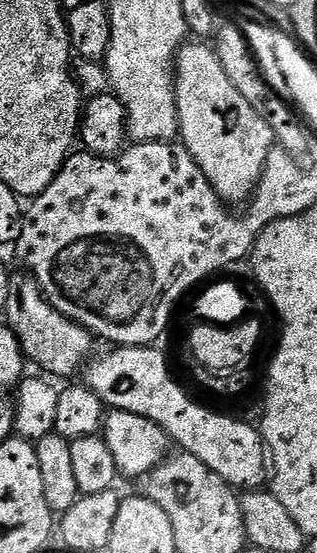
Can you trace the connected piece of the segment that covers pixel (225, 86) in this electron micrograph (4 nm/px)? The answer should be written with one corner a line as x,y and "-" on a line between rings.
196,44
200,46
185,45
176,55
176,107
180,117
179,141
194,156
198,168
210,180
214,192
225,204
232,202
247,203
256,192
256,186
266,164
266,156
274,149
274,139
270,124
246,104
246,96
230,84
230,76
226,76
226,68
218,60
215,49
208,44

